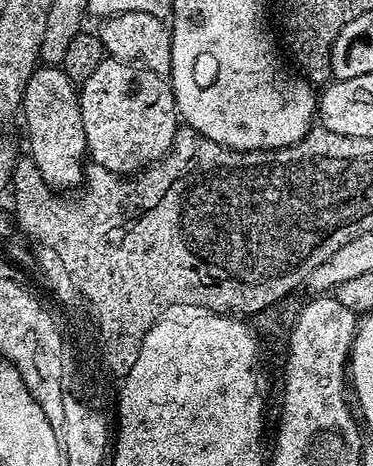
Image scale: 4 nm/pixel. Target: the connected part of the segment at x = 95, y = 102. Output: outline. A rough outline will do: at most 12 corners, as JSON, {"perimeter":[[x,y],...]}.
{"perimeter":[[104,59],[81,82],[86,152],[134,175],[180,128],[166,77]]}

